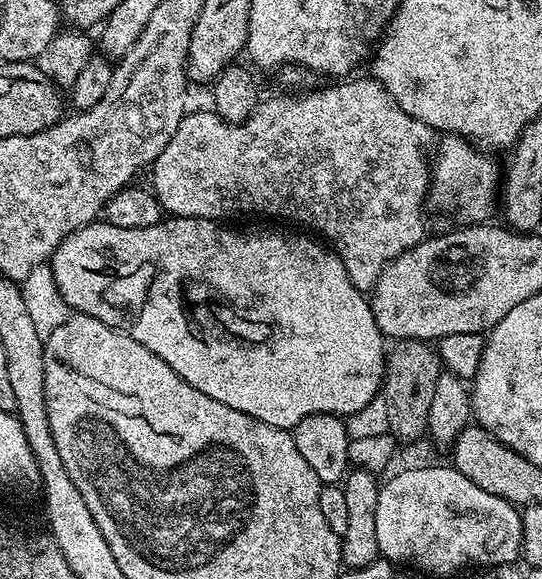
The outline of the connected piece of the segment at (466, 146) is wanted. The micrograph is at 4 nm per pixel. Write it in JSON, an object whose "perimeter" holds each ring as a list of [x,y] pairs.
{"perimeter":[[[449,133],[441,136],[436,150],[432,155],[432,166],[430,168],[430,189],[428,192],[429,202],[438,207],[446,207],[452,211],[458,211],[458,223],[462,225],[481,223],[489,220],[490,214],[495,214],[496,200],[500,195],[500,167],[494,164],[495,156],[479,149],[471,140],[464,139],[460,135]]]}

